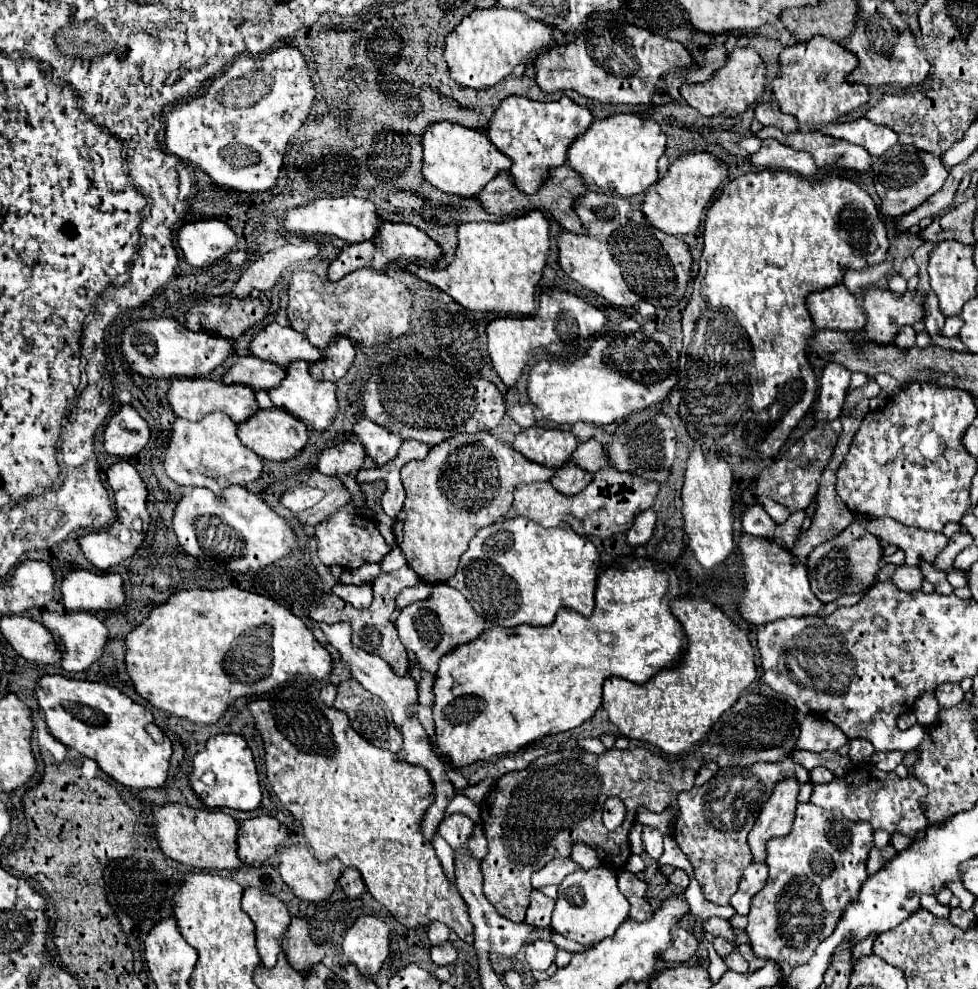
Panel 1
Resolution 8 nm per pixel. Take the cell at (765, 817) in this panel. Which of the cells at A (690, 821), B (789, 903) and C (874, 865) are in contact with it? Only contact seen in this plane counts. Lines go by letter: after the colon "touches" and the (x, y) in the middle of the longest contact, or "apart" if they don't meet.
A: touches (761, 807)
B: touches (781, 836)
C: apart

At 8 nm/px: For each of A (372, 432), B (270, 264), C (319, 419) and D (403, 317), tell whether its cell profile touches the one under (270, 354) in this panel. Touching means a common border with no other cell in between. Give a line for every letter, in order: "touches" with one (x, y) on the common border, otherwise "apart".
A: apart
B: apart
C: touches (296, 360)
D: touches (305, 337)

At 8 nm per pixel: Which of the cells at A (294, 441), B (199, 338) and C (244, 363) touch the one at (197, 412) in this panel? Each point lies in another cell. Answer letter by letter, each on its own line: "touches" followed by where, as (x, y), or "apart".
A: touches (249, 417)
B: touches (188, 377)
C: touches (238, 383)

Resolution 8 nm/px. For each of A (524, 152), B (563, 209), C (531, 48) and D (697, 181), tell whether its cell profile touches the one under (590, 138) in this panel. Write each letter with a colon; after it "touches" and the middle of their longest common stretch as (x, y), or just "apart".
A: touches (575, 138)
B: touches (574, 170)
C: apart
D: touches (653, 184)

